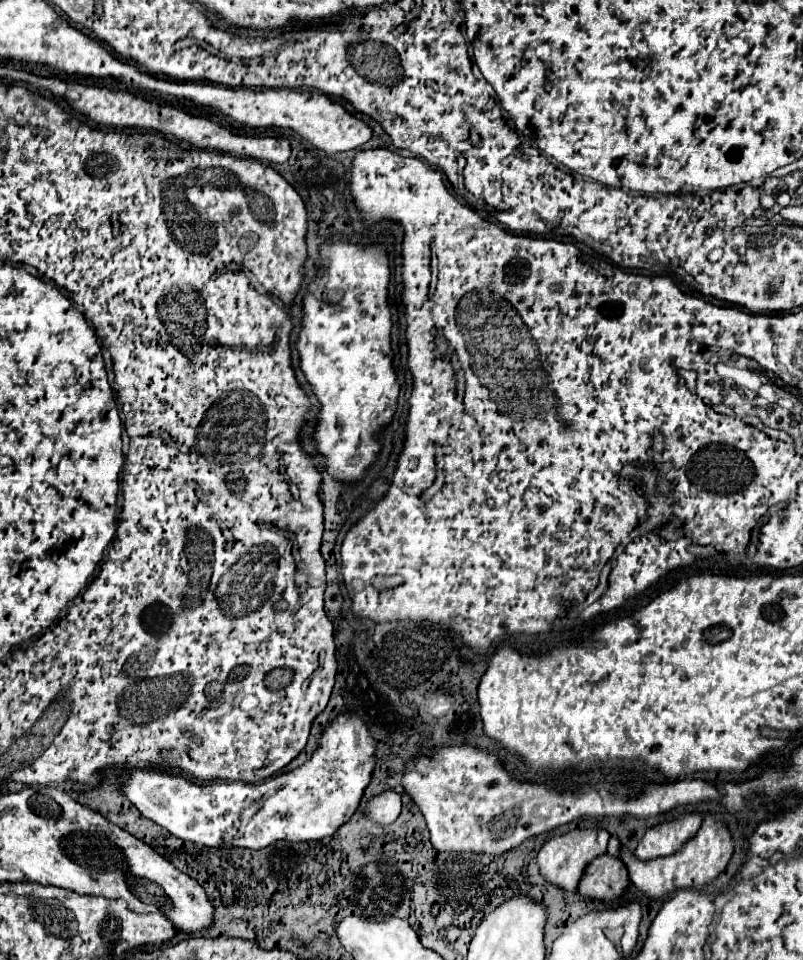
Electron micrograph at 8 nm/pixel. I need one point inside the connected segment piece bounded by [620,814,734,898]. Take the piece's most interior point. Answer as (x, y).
(708, 854)

